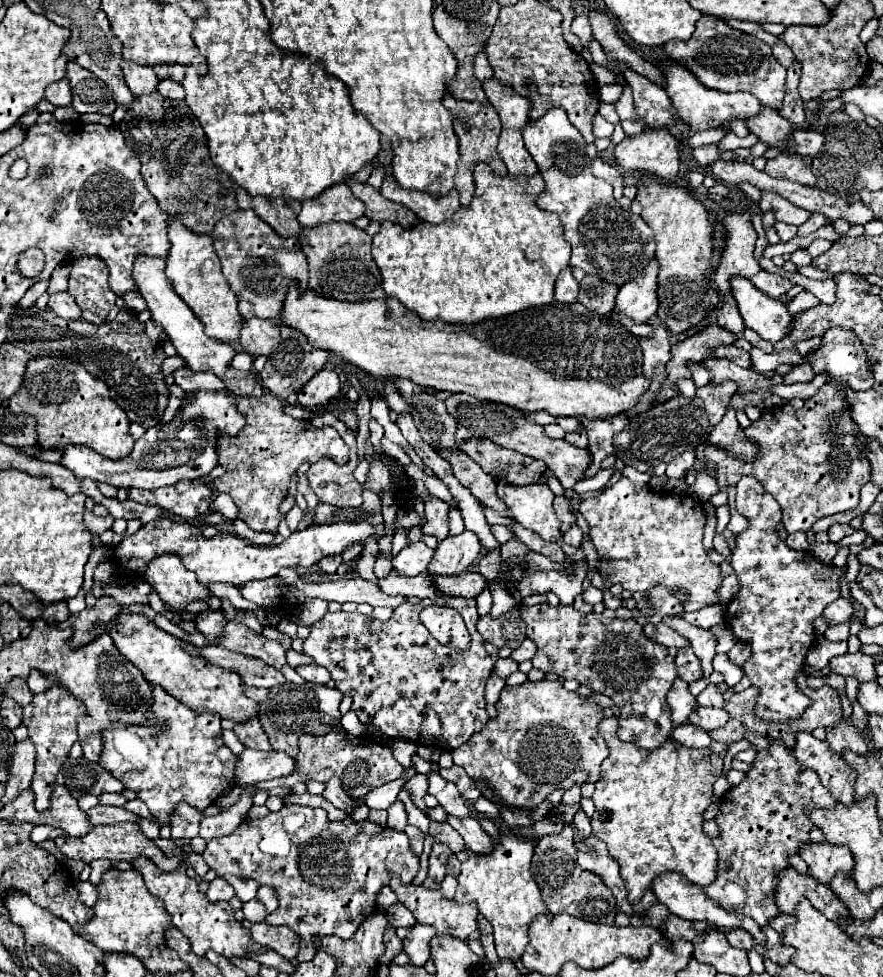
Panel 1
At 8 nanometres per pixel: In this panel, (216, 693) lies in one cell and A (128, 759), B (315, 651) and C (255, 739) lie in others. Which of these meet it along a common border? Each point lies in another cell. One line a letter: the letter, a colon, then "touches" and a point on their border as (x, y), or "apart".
A: touches (184, 703)
B: apart
C: touches (247, 721)

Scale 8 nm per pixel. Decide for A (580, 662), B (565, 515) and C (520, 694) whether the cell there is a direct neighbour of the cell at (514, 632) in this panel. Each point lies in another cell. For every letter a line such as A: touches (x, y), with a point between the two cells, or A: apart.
A: touches (524, 622)
B: apart
C: apart

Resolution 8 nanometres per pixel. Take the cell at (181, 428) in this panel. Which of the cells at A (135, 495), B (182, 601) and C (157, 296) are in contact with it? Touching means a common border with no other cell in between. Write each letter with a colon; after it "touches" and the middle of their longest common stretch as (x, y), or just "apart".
A: touches (168, 485)
B: apart
C: touches (216, 376)

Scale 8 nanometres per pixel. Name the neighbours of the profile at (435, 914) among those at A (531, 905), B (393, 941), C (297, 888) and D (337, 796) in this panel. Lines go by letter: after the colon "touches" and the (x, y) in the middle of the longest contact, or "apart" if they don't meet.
A: touches (467, 901)
B: apart
C: touches (399, 879)
D: apart

